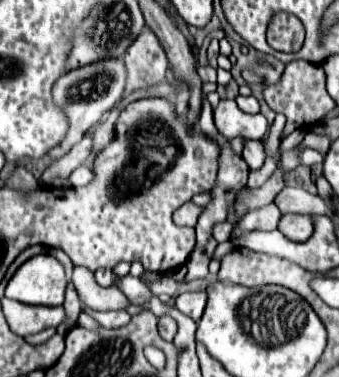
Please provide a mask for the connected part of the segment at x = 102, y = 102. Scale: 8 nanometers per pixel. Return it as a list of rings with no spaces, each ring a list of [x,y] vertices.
[[[105,58],[81,68],[69,70],[65,76],[57,80],[57,84],[53,86],[53,98],[57,106],[65,108],[65,114],[69,116],[69,132],[67,132],[67,138],[57,148],[53,148],[53,152],[49,152],[51,158],[59,158],[67,154],[73,148],[73,144],[77,144],[83,138],[83,134],[91,126],[95,126],[107,110],[113,108],[113,104],[123,96],[125,78],[127,78],[125,74],[127,72],[125,72],[123,58]]]

